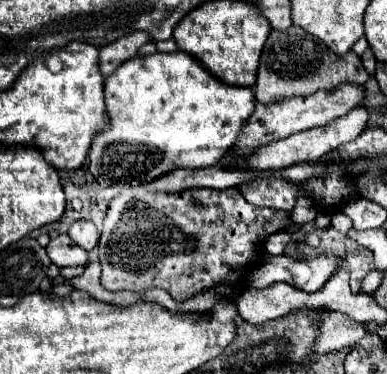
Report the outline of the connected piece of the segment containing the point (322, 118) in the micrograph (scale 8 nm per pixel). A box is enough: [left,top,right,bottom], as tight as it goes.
[233,84,365,152]

